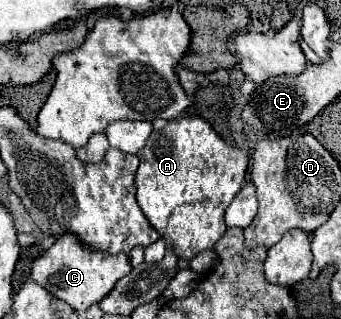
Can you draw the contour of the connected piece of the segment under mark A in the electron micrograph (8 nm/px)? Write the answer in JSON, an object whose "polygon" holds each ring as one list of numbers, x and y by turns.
{"polygon":[[181,116,171,120,165,128,153,130,145,144,145,150,141,150,137,158,141,162,135,174,137,202,151,226,167,242,167,248,173,248,177,256,183,256,187,260,195,258,203,250,213,248,219,236,223,236,223,232,227,230,223,214,231,200,237,196,237,192,243,188,249,164,247,152,237,146,225,144,211,128,211,124,201,116]]}

